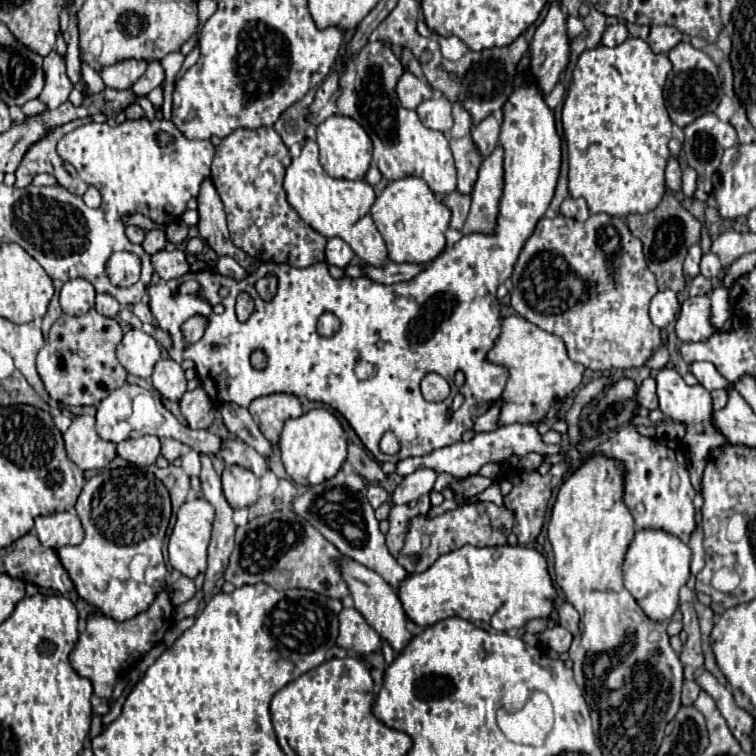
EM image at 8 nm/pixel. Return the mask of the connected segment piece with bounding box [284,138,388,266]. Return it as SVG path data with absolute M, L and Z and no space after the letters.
M308 138L302 146L302 154L298 158L292 158L292 164L286 168L284 176L284 190L290 206L316 232L320 232L326 238L340 236L344 242L350 244L350 248L364 264L382 266L386 262L386 244L370 216L370 206L376 200L372 186L366 180L330 178L318 162L318 146L314 140Z

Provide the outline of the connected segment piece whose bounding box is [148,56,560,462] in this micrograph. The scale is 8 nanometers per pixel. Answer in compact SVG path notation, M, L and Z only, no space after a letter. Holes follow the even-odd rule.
M524 56L518 64L514 92L508 96L506 104L502 106L504 118L500 128L500 146L504 148L506 184L504 184L504 196L500 200L500 216L494 234L490 236L474 232L466 234L452 248L446 248L438 258L434 258L412 280L390 286L376 284L368 278L350 278L350 276L334 280L328 274L326 262L318 262L308 268L294 268L288 264L270 262L262 264L260 270L256 270L242 282L220 276L210 268L200 272L188 272L176 280L160 282L158 286L148 288L150 310L158 326L172 334L174 348L170 350L170 358L174 358L176 362L182 362L186 358L196 362L198 378L206 388L208 396L214 400L214 404L234 402L238 406L248 406L254 398L276 392L294 394L298 398L304 396L308 400L328 404L348 420L348 424L354 428L362 444L374 454L378 462L398 462L400 458L406 456L426 456L438 448L460 442L460 436L474 426L476 418L482 416L494 404L494 400L502 394L506 386L508 368L500 364L488 364L486 360L486 354L492 350L502 328L496 288L512 274L512 268L516 264L516 258L524 242L528 240L536 222L544 216L546 208L550 206L560 172L560 136L554 126L554 112L548 108L536 80L528 74L528 68L530 68L530 58ZM266 274L278 278L278 292L272 302L264 302L254 290L254 282ZM186 278L192 278L200 284L202 296L198 294L174 296L176 286L186 282ZM238 292L248 292L254 300L254 312L246 322L240 322L234 312ZM218 302L224 304L222 314L212 312L212 306ZM324 312L332 312L342 320L342 328L332 338L322 338L316 332L316 320ZM194 314L204 314L208 318L208 328L196 344L186 344L180 326ZM256 348L264 350L268 358L268 366L264 370L254 370L250 364L250 354ZM456 370L462 370L466 374L464 388L452 384ZM428 372L436 372L450 382L452 394L444 402L426 402L422 398L420 380ZM456 392L462 392L466 400L464 406L460 406L448 420L448 410L452 406L452 398ZM388 430L398 436L402 446L400 454L396 456L382 454L378 448L380 438Z

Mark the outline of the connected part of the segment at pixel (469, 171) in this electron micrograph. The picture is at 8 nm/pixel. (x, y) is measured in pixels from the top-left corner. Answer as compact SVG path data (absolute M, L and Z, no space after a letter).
M452 102L452 116L454 116L454 126L448 132L448 142L450 150L456 160L456 170L458 170L458 192L460 194L472 194L472 188L478 178L478 168L484 160L484 156L476 150L470 130L472 130L472 118L470 114L462 108L462 104Z

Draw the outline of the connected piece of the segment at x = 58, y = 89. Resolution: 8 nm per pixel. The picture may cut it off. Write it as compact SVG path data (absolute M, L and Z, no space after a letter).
M52 50L44 58L44 90L40 92L38 100L44 102L50 110L58 108L62 102L68 100L68 94L72 92L74 84L66 76L66 56Z

